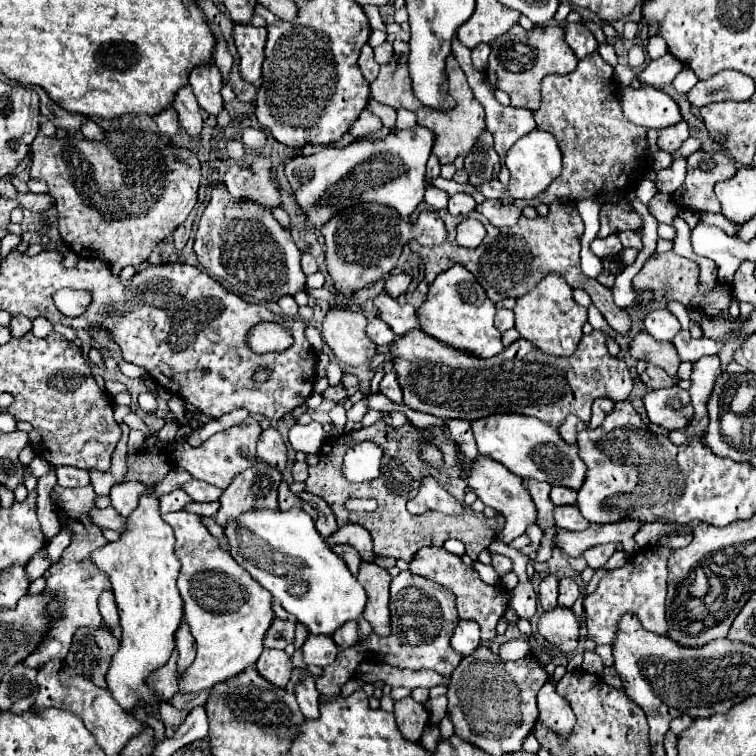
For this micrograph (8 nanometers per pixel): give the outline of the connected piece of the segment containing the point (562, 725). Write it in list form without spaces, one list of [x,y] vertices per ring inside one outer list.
[[[548,681],[540,691],[538,691],[538,711],[540,711],[540,721],[556,733],[560,739],[568,739],[570,731],[574,729],[574,711],[562,699],[554,685]]]

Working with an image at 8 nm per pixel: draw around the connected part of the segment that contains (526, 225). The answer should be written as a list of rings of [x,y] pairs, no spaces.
[[[558,197],[558,199],[554,199],[554,203],[550,203],[550,211],[546,217],[536,217],[536,219],[520,217],[520,221],[514,227],[494,227],[484,215],[480,215],[478,211],[472,211],[470,217],[482,221],[488,231],[484,241],[476,249],[464,249],[464,247],[456,245],[454,237],[456,237],[456,225],[460,223],[458,217],[452,217],[448,213],[448,209],[442,209],[438,213],[440,213],[442,221],[446,223],[446,231],[448,231],[446,241],[438,247],[422,247],[420,243],[416,243],[416,239],[412,239],[408,243],[412,252],[418,253],[426,265],[426,281],[428,283],[432,283],[438,277],[438,273],[460,263],[466,269],[470,269],[470,273],[478,279],[478,283],[484,287],[488,299],[492,303],[500,303],[508,297],[518,299],[518,297],[526,295],[542,281],[542,277],[546,277],[550,273],[558,273],[560,277],[566,279],[566,283],[572,289],[580,287],[592,297],[592,303],[600,309],[600,313],[604,315],[604,319],[608,321],[608,325],[614,331],[618,331],[618,333],[630,331],[630,317],[624,309],[614,305],[610,289],[604,287],[602,283],[598,283],[598,279],[586,277],[580,269],[580,239],[584,235],[584,221],[578,215],[574,205],[562,203],[562,199]]]

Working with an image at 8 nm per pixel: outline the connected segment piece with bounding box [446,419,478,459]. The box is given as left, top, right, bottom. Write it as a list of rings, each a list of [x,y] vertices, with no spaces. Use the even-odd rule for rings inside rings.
[[[450,419],[446,421],[452,439],[458,443],[460,451],[466,455],[466,459],[476,459],[478,451],[474,447],[474,437],[472,437],[472,429],[470,429],[470,421],[462,421],[462,419]]]

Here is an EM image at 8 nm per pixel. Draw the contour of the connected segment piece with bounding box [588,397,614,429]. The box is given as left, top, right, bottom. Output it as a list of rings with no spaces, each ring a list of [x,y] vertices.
[[[602,397],[596,399],[596,401],[592,403],[592,419],[590,419],[588,427],[590,427],[590,429],[600,427],[600,425],[602,425],[602,419],[612,411],[612,407],[614,407],[614,401],[602,399]]]

